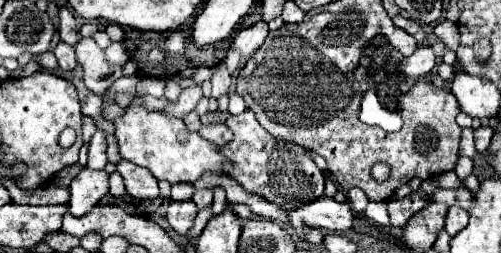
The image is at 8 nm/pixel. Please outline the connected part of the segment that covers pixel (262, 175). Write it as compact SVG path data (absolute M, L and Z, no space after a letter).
M249 108L239 116L229 116L225 124L231 128L233 140L223 148L219 148L219 152L225 156L223 170L227 172L227 176L235 178L245 192L257 194L277 204L285 212L323 196L325 178L317 168L317 164L313 162L311 154L305 152L305 148L293 142L281 142L273 138L257 122L255 114Z

